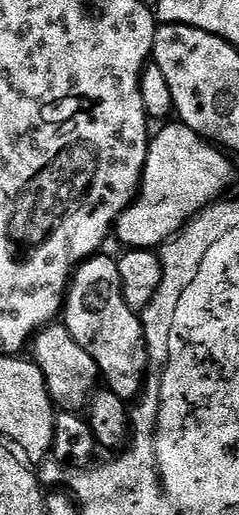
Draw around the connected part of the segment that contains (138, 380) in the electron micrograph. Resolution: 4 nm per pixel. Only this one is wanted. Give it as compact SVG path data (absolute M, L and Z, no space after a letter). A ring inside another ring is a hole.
M102 256L83 261L74 270L66 295L64 324L72 339L92 355L104 385L106 381L105 388L130 403L143 392L151 354L146 350L141 316L124 299L118 262L113 256Z

